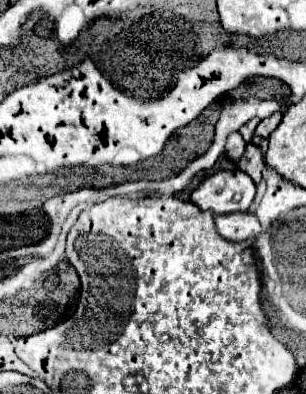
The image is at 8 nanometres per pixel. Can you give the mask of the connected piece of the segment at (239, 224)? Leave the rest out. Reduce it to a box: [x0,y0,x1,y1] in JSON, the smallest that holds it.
[215,211,263,241]

